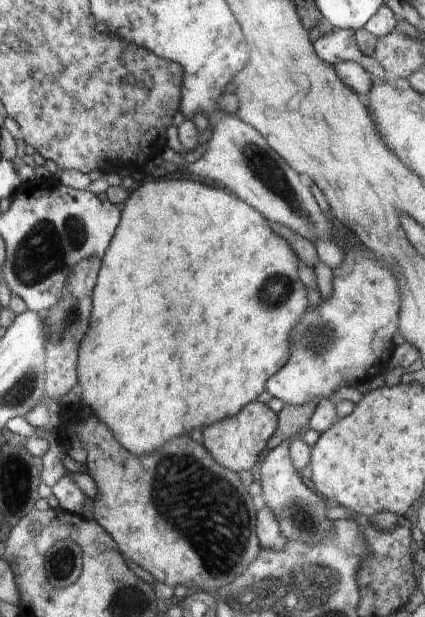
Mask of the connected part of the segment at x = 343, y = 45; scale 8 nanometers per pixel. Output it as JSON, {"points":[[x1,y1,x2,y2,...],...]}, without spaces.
{"points":[[336,29,325,33,313,42,315,53,321,61,334,65,342,61,359,62,371,75,386,78,386,70,376,60,370,59,358,49,354,32,350,29]]}

